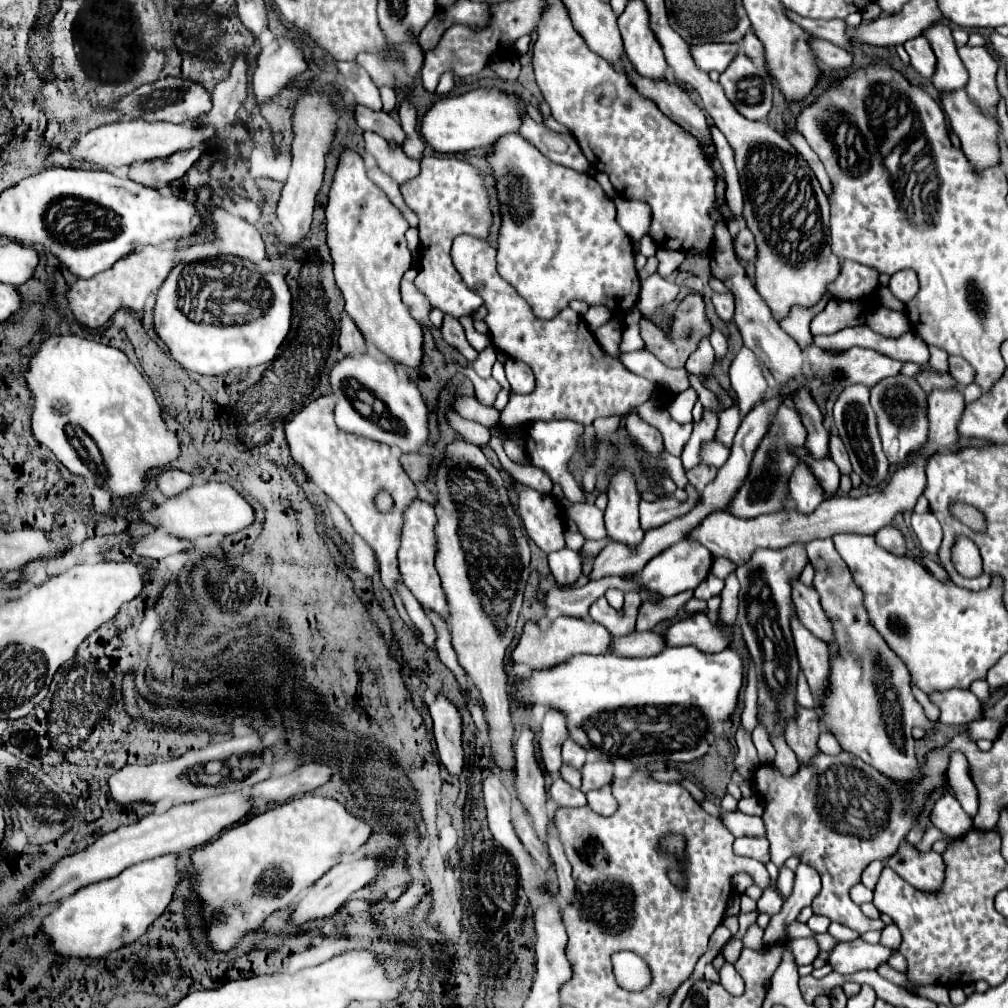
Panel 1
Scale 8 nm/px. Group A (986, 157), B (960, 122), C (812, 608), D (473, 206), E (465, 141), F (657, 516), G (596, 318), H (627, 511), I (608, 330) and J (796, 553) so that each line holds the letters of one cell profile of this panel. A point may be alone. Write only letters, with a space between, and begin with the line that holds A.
A B
C
D
E
F
G
H
I
J

